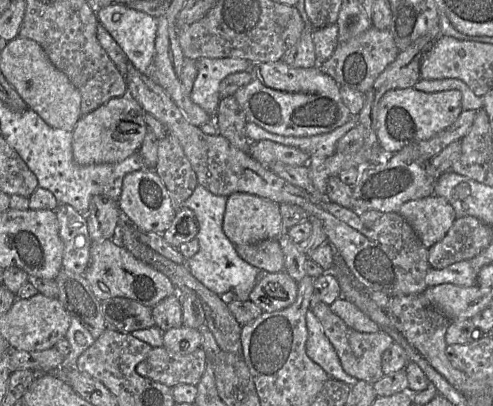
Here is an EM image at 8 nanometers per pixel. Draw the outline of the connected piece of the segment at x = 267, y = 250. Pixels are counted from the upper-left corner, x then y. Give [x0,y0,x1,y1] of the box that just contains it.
[235,238,284,272]

